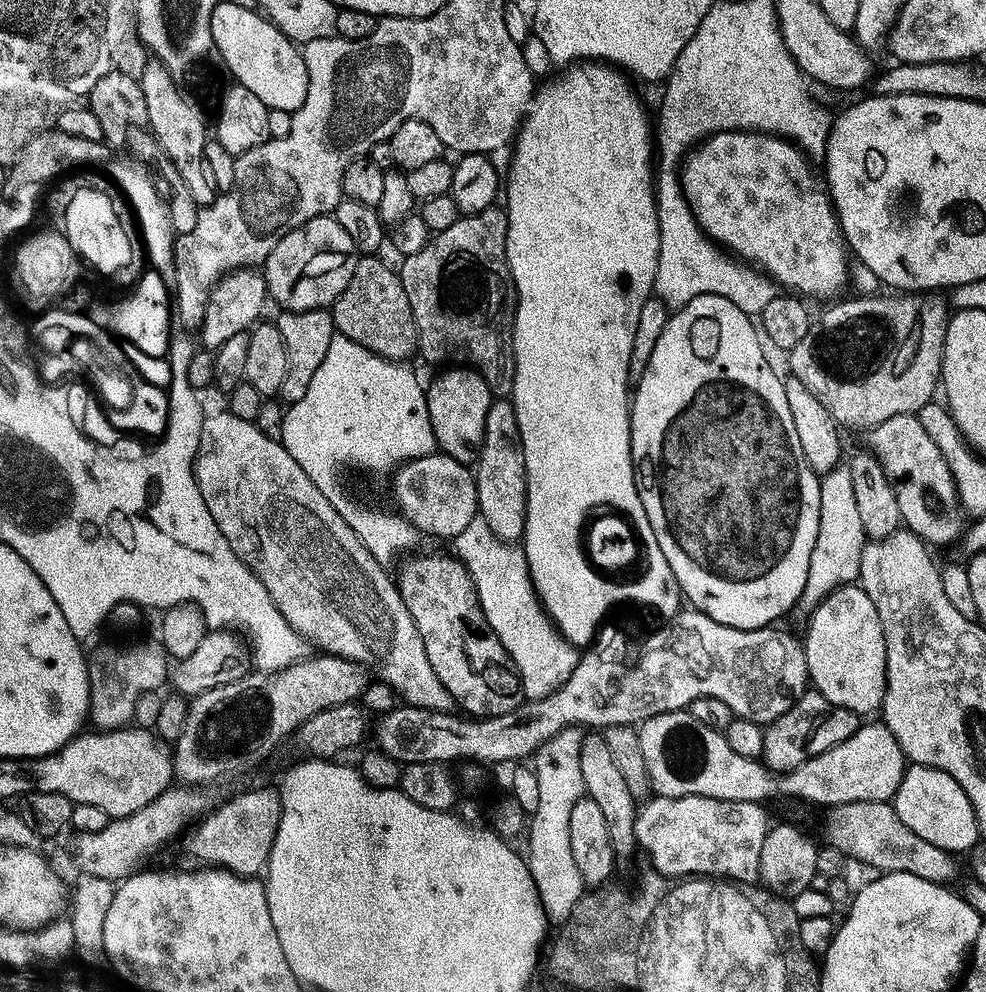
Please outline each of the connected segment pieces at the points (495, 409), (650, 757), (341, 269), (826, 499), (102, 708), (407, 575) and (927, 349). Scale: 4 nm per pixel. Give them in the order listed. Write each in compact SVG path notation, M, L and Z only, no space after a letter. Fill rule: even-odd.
M508 398L493 399L486 414L484 445L474 464L478 514L502 541L516 542L524 535L526 526L526 466L520 450L520 435L512 401Z
M687 712L662 713L641 723L638 728L642 758L646 758L646 770L650 774L652 791L657 796L705 796L719 800L755 800L765 802L775 794L776 788L784 796L801 796L812 804L845 804L846 802L885 802L895 797L898 786L904 777L906 757L902 746L883 722L876 724L861 723L860 729L846 742L834 746L817 756L809 755L808 761L789 772L777 773L769 770L760 760L742 758L742 754L734 754L730 750L730 742L726 742L723 732L714 730L710 726L702 726L698 718Z
M333 215L315 216L285 232L262 265L267 295L290 312L329 307L353 276L358 259L356 244Z
M847 466L831 468L820 476L818 538L814 538L814 554L810 554L810 570L800 595L799 611L811 614L834 589L859 577L865 543L862 517L858 515L858 502L854 499L854 478L850 478Z
M159 639L140 640L137 644L104 644L90 652L90 720L97 729L123 728L133 719L135 702L146 691L163 689L170 674L170 657Z
M424 552L421 556L411 556L407 557L409 560L401 566L398 575L400 597L402 602L406 602L406 610L410 610L410 618L414 618L414 626L418 626L422 646L426 646L426 658L430 658L434 674L438 674L438 678L448 687L455 707L469 717L479 718L498 716L514 710L522 701L520 674L513 668L507 650L486 622L466 566L452 554L443 556L440 552Z
M860 294L855 298L857 300L844 300L832 302L828 308L828 312L824 312L819 317L813 319L810 330L806 330L806 338L802 338L802 342L798 342L798 346L794 346L787 353L788 364L791 375L798 378L799 381L806 386L810 393L814 394L822 402L822 406L831 414L837 425L845 424L848 428L864 428L863 430L871 430L877 428L882 422L886 422L886 418L894 418L898 414L906 414L911 416L919 413L922 406L933 403L935 394L938 392L938 385L941 383L940 363L944 361L944 343L946 342L946 330L950 319L950 308L946 303L945 297L940 294L924 294L917 298L912 294L888 294L892 296L880 296L881 294Z

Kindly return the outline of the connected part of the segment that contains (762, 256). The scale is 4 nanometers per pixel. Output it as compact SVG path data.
M716 132L699 146L693 147L683 157L678 168L678 175L690 210L696 215L700 229L705 232L709 240L716 241L721 248L727 250L733 257L739 258L749 265L759 266L781 289L791 290L804 298L809 298L808 296L832 296L828 298L836 298L841 295L839 292L843 290L844 283L849 283L850 268L844 263L850 260L850 256L846 251L844 236L840 232L840 219L836 217L836 210L832 207L832 197L826 191L825 181L821 177L820 180L816 177L815 170L808 163L810 163L809 157L801 152L792 141L785 140L782 136L770 136L767 132Z

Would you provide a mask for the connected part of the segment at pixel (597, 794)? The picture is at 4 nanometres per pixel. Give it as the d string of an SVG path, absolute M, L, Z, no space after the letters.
M592 730L585 735L582 742L582 778L584 779L584 790L587 796L602 810L606 818L606 826L610 830L612 845L616 851L617 861L624 862L638 852L636 840L636 814L638 802L630 794L626 786L626 778L618 770L614 758L610 755L610 746L606 746L603 735L599 731Z

